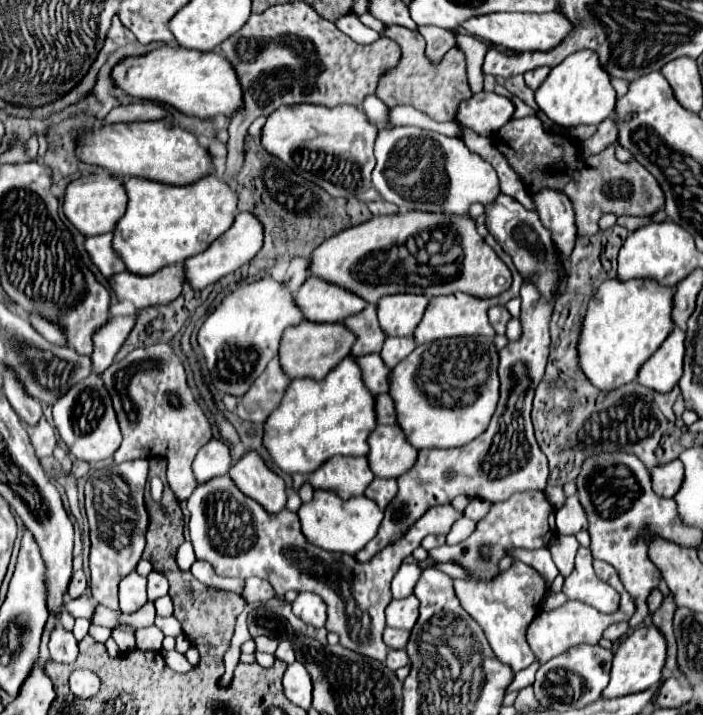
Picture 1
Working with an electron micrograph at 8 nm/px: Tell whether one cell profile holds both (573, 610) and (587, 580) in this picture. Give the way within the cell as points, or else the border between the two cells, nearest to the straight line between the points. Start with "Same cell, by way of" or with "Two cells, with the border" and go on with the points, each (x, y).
Two cells, with the border (569, 600), (579, 600), (597, 608), (603, 613), (614, 613), (618, 609), (620, 595), (607, 582), (598, 578), (593, 569), (593, 560)

